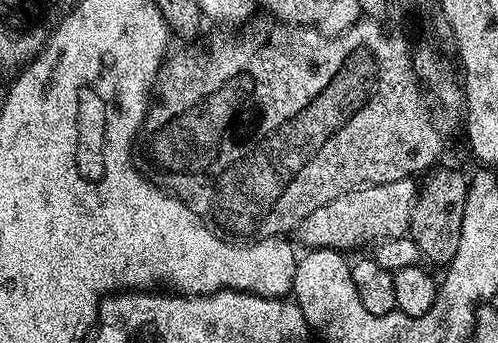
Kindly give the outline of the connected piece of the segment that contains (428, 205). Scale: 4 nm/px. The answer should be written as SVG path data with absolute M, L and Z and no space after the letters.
M433 169L427 175L429 178L425 180L424 186L422 182L419 187L416 202L412 206L408 234L414 240L414 244L418 244L420 257L425 263L433 262L434 265L444 268L454 260L458 249L469 179L460 170L440 169Z

